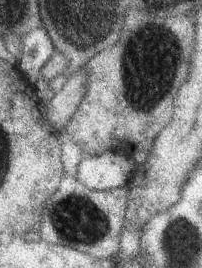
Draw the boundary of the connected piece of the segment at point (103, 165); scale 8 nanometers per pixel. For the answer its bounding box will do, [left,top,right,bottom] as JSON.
[76,150,137,191]

